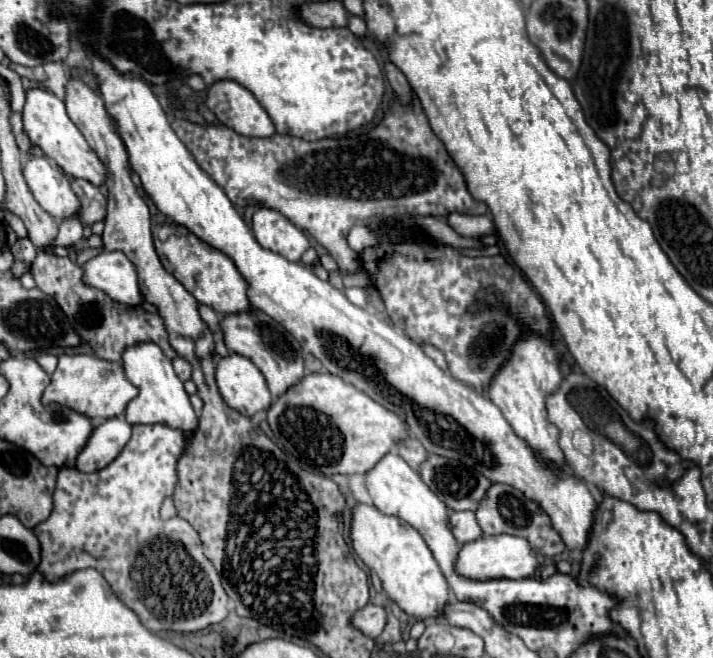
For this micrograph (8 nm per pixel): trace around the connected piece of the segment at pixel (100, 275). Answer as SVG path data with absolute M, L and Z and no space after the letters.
M119 250L99 252L83 264L83 282L91 288L103 290L111 300L137 306L143 296L139 292L135 266Z

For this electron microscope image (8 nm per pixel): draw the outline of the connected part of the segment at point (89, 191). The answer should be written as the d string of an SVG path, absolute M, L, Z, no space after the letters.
M73 178L71 188L79 198L79 210L75 218L79 218L83 226L93 226L99 220L105 220L105 196L101 194L99 186L91 184L89 180Z

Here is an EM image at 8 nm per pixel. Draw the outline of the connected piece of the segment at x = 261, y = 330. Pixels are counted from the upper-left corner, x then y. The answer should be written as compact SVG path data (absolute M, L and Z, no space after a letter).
M251 306L249 310L239 314L225 314L221 320L221 332L227 350L249 358L263 372L273 398L281 396L291 384L303 378L305 366L299 342L289 332L285 332L285 328L279 322L269 318L263 310Z

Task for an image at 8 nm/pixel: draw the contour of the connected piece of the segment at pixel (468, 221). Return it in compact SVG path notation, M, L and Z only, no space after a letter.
M451 214L449 216L449 226L459 232L461 236L471 236L471 238L481 238L489 236L495 232L495 224L491 216L463 216L463 214Z

